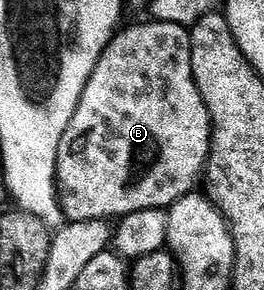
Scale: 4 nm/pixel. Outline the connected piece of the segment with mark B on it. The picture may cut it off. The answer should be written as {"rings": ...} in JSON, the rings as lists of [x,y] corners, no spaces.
{"rings":[[[142,20],[139,26],[130,26],[119,29],[111,38],[109,46],[94,65],[90,77],[86,79],[86,87],[82,93],[80,104],[70,121],[70,127],[64,132],[60,152],[58,153],[58,176],[56,185],[60,191],[60,205],[63,215],[70,222],[97,222],[99,220],[118,220],[123,216],[140,212],[142,209],[169,208],[176,200],[185,194],[191,193],[194,186],[199,185],[206,169],[206,159],[210,156],[210,136],[212,123],[210,113],[196,88],[196,80],[192,76],[192,44],[190,43],[190,30],[185,26],[168,24],[157,20]]]}

